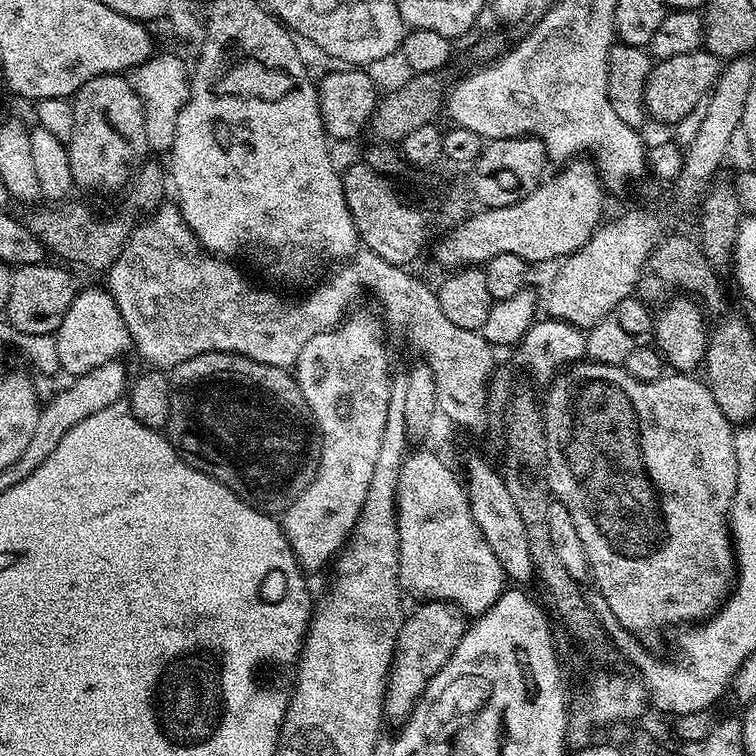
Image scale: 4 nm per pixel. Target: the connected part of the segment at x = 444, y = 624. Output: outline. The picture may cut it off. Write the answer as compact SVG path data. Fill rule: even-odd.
M426 600L407 613L396 639L396 652L388 670L388 687L384 690L384 714L389 721L403 722L412 715L412 707L426 690L430 678L446 666L458 642L464 636L466 617L456 604L445 600Z

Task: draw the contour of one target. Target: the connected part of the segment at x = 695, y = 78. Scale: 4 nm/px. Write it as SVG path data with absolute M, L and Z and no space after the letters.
M697 50L690 54L674 54L674 58L656 60L652 72L648 75L644 91L644 111L649 117L668 126L674 126L690 110L701 107L712 91L712 85L720 76L722 61L707 50Z

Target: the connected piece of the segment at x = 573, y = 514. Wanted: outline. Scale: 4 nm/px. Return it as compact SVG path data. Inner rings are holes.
M577 362L551 377L548 397L542 400L548 485L552 495L559 504L566 506L574 528L578 530L578 538L582 538L591 579L596 579L595 591L606 598L610 614L614 614L626 630L635 632L640 638L644 638L647 632L660 632L671 624L680 626L685 622L707 620L728 599L738 575L736 549L728 522L728 511L732 509L738 486L738 454L734 450L736 434L726 414L722 414L722 406L714 402L714 394L707 383L696 378L692 374L665 374L654 382L642 382L618 364Z

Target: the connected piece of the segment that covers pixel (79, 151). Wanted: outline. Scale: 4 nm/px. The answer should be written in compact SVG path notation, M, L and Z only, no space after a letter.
M109 74L90 78L90 82L71 97L70 103L74 126L66 143L75 187L88 192L119 193L133 179L145 159L144 152L149 151L144 129L144 103L140 101L140 95L133 88L131 79Z

